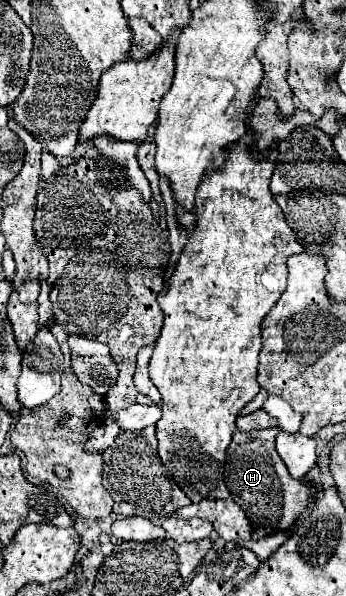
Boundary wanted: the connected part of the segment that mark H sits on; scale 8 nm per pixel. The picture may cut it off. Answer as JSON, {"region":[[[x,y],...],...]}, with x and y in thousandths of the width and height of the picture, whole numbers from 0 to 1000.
{"region":[[[809,716],[792,720],[751,720],[728,727],[676,723],[676,733],[653,753],[653,790],[647,790],[647,810],[682,844],[717,857],[717,871],[728,871],[734,898],[728,904],[757,904],[775,898],[792,898],[798,891],[827,891],[867,871],[884,857],[884,851],[913,837],[902,831],[896,814],[879,810],[879,804],[844,804],[815,777],[815,770],[798,763],[792,753],[792,733],[803,730]]]}

